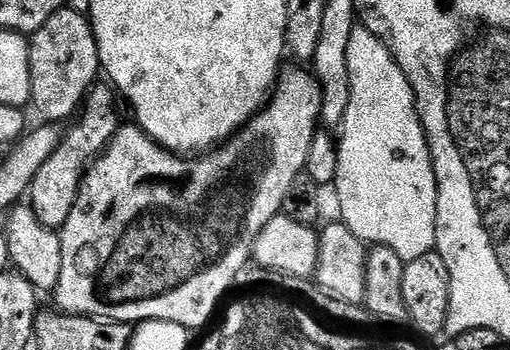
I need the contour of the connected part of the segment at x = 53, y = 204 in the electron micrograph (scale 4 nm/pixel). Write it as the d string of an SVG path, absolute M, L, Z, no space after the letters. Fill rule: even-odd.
M96 83L83 101L77 119L70 125L72 128L68 127L64 131L61 146L57 146L45 166L37 170L37 178L33 178L31 183L29 203L46 228L62 230L65 226L77 202L77 194L83 184L83 177L87 175L87 169L99 159L119 132L121 121L118 103L120 101L117 99L116 89L110 83Z

